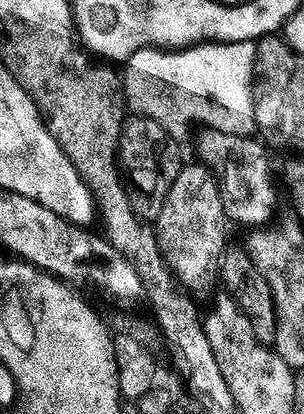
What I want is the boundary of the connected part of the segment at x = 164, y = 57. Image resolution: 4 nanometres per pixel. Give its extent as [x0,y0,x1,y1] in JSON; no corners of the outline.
[124,40,257,141]

